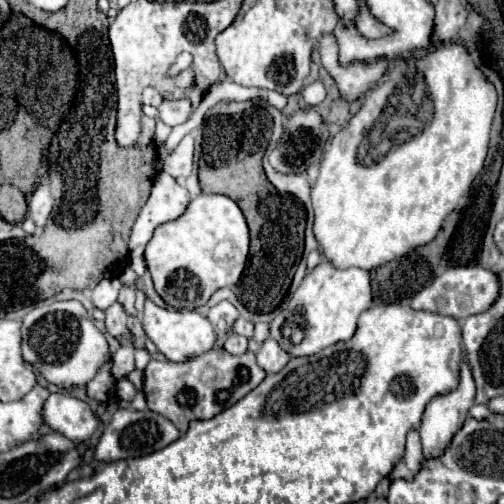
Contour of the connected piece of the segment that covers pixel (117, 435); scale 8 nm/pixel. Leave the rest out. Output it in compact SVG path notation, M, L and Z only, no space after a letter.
M120 408L114 412L100 442L96 444L96 460L98 462L114 462L114 460L124 460L124 458L146 456L146 454L152 454L156 450L166 448L178 436L180 436L180 432L176 430L176 426L168 418L164 418L152 410L136 412L130 408Z

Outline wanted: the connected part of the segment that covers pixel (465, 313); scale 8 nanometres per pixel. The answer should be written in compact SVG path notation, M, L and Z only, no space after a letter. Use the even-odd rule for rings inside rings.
M478 264L467 266L441 265L439 267L440 273L435 275L430 286L420 290L412 298L410 308L426 310L426 312L442 314L442 316L452 316L456 320L466 320L468 316L486 312L496 302L498 290L500 290L500 280L494 272L490 272Z

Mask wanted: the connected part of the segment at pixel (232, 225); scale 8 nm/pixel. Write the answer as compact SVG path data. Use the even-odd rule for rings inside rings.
M200 194L184 214L156 228L144 252L156 292L168 306L194 310L224 286L240 280L248 258L248 226L240 206L222 194Z

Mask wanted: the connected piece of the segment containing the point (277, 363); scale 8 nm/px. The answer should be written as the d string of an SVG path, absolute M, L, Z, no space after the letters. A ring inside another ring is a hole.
M268 338L262 342L256 358L258 358L260 368L264 368L268 374L276 374L288 364L290 354L284 348L280 348L280 344L276 344L276 340Z

